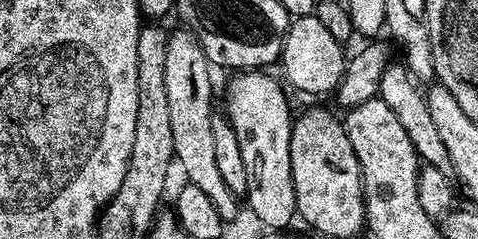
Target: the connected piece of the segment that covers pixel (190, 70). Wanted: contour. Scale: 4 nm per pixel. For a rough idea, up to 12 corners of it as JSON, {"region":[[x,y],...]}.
{"region":[[186,27],[167,38],[175,161],[224,222],[240,202],[217,171],[211,72]]}

